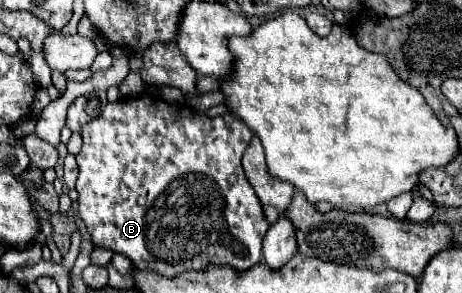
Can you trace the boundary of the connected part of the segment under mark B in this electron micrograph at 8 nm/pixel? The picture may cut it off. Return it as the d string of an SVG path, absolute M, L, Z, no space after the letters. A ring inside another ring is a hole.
M141 93L133 97L121 97L119 101L109 103L99 117L95 117L93 121L85 123L85 127L81 127L81 137L83 137L83 149L77 155L79 177L75 185L79 193L79 199L77 199L79 217L99 247L107 247L107 249L113 249L115 253L123 253L135 263L137 269L151 271L163 277L177 277L185 271L205 271L209 265L229 265L237 271L245 271L261 261L261 241L263 241L265 229L269 229L269 221L265 219L261 201L257 199L241 167L241 155L245 147L249 145L253 133L237 117L233 117L231 113L225 113L219 117L207 117L203 111L195 111L187 105L171 105L163 101L159 95Z

